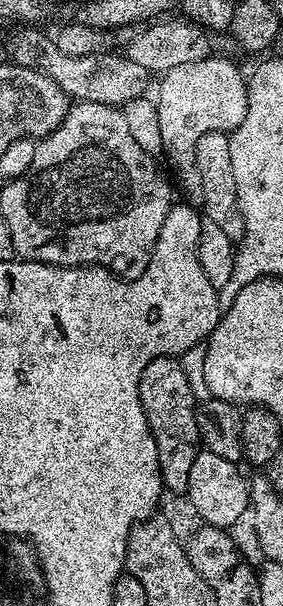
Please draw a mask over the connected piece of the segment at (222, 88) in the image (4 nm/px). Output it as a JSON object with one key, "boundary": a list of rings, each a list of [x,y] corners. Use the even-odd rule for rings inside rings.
{"boundary":[[[211,56],[198,62],[174,66],[163,73],[156,95],[160,118],[160,131],[165,157],[170,158],[176,168],[174,182],[182,194],[181,199],[193,208],[201,209],[204,204],[203,181],[196,167],[195,146],[200,136],[210,132],[227,134],[238,129],[247,114],[245,75],[226,58]]]}

